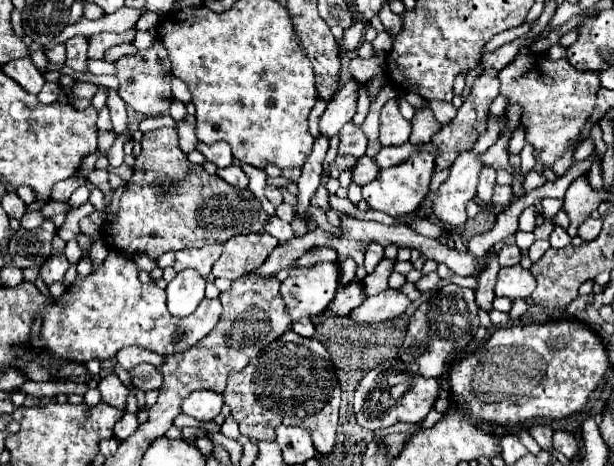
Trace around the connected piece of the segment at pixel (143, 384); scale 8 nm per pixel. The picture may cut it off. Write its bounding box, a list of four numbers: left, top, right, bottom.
[130,364,162,392]

